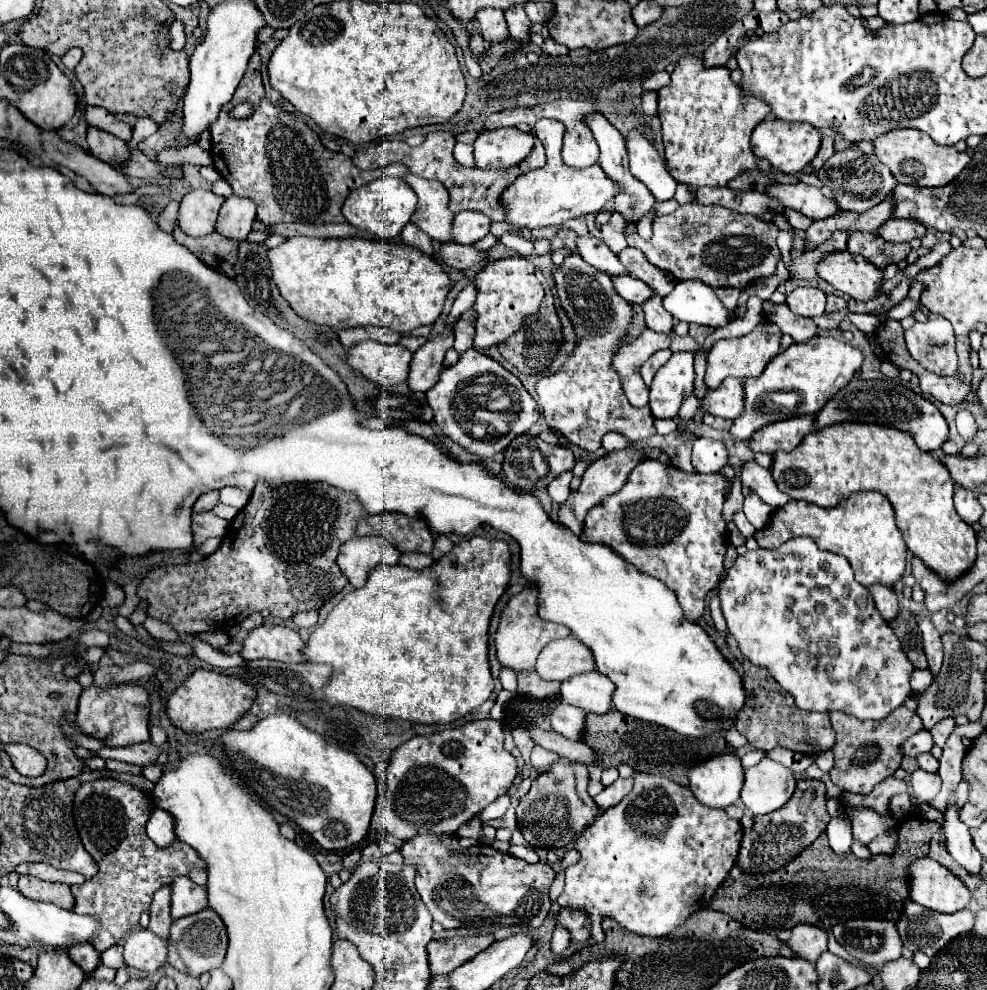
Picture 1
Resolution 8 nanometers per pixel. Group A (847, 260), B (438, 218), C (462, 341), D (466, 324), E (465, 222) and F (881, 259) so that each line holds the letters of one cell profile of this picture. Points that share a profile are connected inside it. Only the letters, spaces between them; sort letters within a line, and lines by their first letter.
A
B
C D
E
F

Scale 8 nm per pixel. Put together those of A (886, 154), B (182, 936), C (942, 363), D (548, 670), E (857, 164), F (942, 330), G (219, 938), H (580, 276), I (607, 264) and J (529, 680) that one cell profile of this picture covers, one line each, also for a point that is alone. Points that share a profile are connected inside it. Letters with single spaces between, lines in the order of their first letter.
A
B G
C F
D
E
H
I
J

